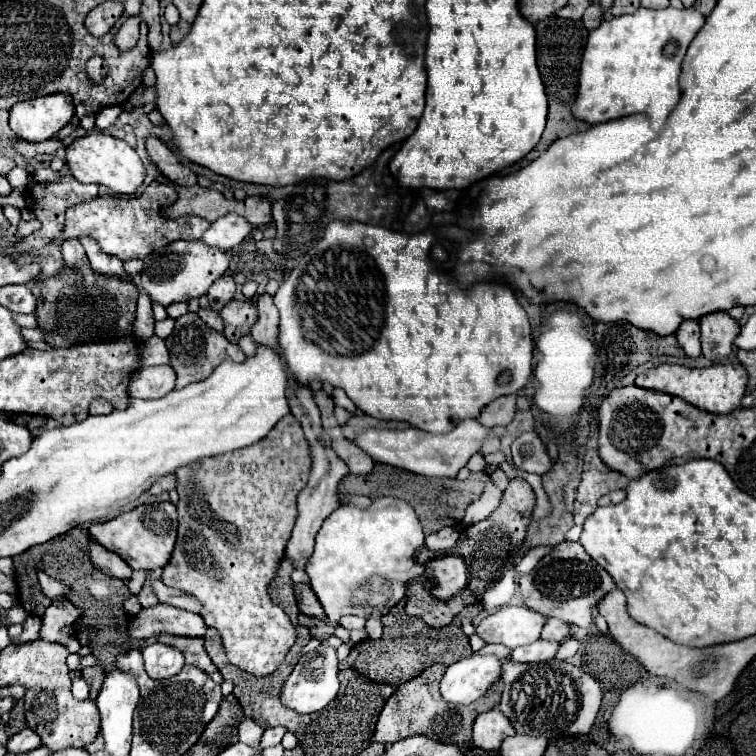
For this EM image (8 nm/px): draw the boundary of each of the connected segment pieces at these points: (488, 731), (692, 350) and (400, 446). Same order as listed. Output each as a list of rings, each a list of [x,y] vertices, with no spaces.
[[[499,708],[479,714],[473,724],[473,742],[483,750],[497,750],[511,734],[515,734],[515,730]]]
[[[685,320],[677,330],[677,342],[681,344],[683,352],[691,358],[701,356],[701,342],[699,342],[699,324],[695,320]]]
[[[463,420],[457,428],[453,428],[447,434],[429,434],[417,428],[407,428],[407,430],[379,430],[379,428],[369,428],[363,430],[355,444],[365,450],[375,462],[391,464],[403,470],[409,470],[413,474],[421,476],[445,476],[445,478],[455,478],[459,470],[469,462],[473,454],[477,454],[483,446],[483,442],[489,436],[503,438],[507,434],[507,428],[503,426],[481,426],[477,420]]]

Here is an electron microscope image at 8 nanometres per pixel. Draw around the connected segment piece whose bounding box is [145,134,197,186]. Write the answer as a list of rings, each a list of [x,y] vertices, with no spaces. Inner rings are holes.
[[[149,134],[147,140],[145,140],[145,146],[147,146],[147,152],[153,160],[153,164],[157,164],[157,168],[175,184],[179,186],[195,186],[197,184],[197,176],[187,168],[183,166],[177,156],[169,150],[169,146],[159,140],[155,134]]]

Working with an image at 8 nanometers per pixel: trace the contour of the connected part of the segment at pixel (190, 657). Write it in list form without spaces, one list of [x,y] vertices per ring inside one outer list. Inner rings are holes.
[[[159,634],[157,642],[161,644],[169,644],[177,650],[181,650],[181,654],[185,656],[187,664],[193,664],[201,670],[205,670],[217,684],[223,682],[223,676],[219,674],[217,666],[211,662],[211,658],[207,656],[205,648],[203,648],[203,638],[183,638],[183,636],[169,636],[169,634]]]

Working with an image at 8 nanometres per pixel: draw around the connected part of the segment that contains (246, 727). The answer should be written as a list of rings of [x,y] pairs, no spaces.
[[[243,718],[243,720],[239,722],[239,740],[241,740],[243,744],[253,746],[253,748],[259,748],[261,736],[263,736],[263,728],[257,726],[253,720]]]

